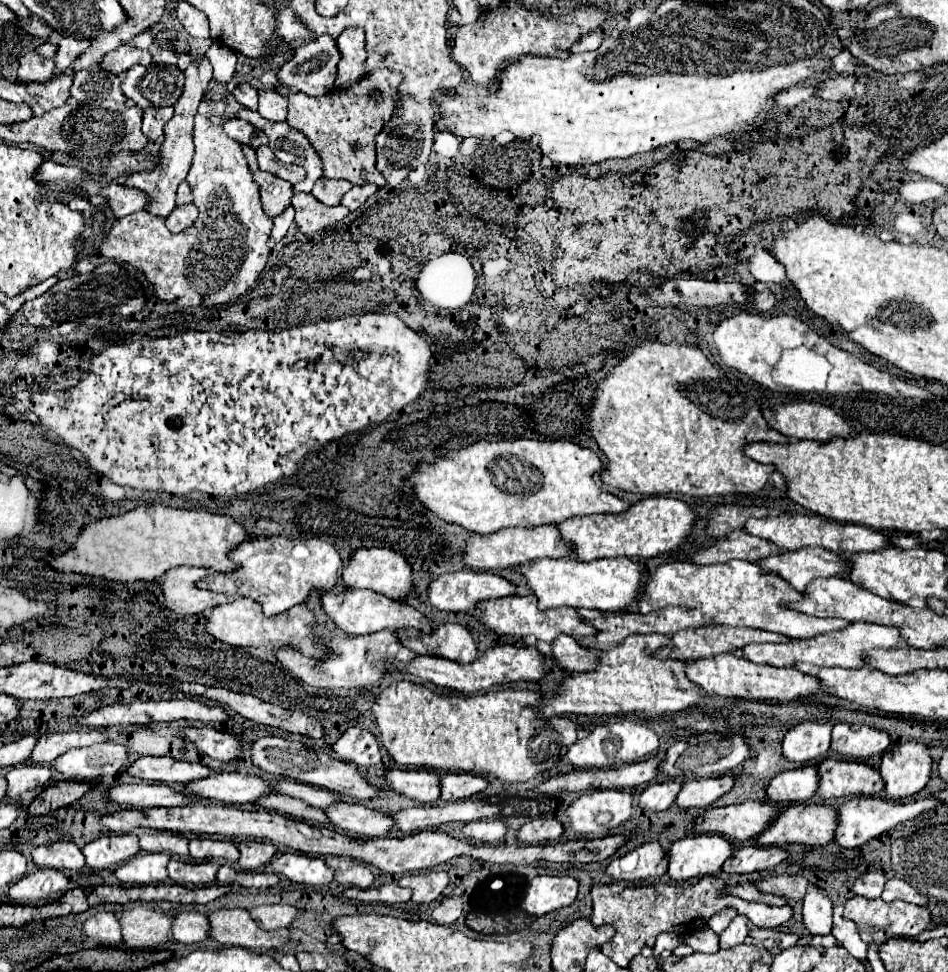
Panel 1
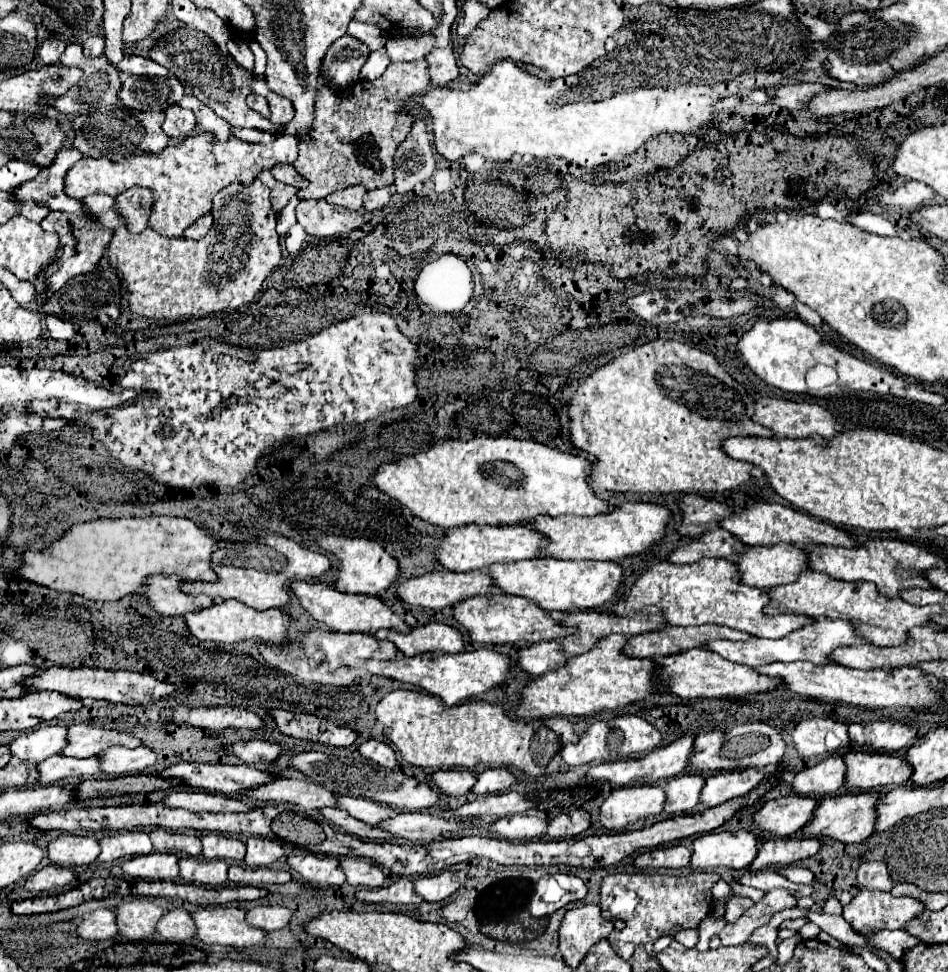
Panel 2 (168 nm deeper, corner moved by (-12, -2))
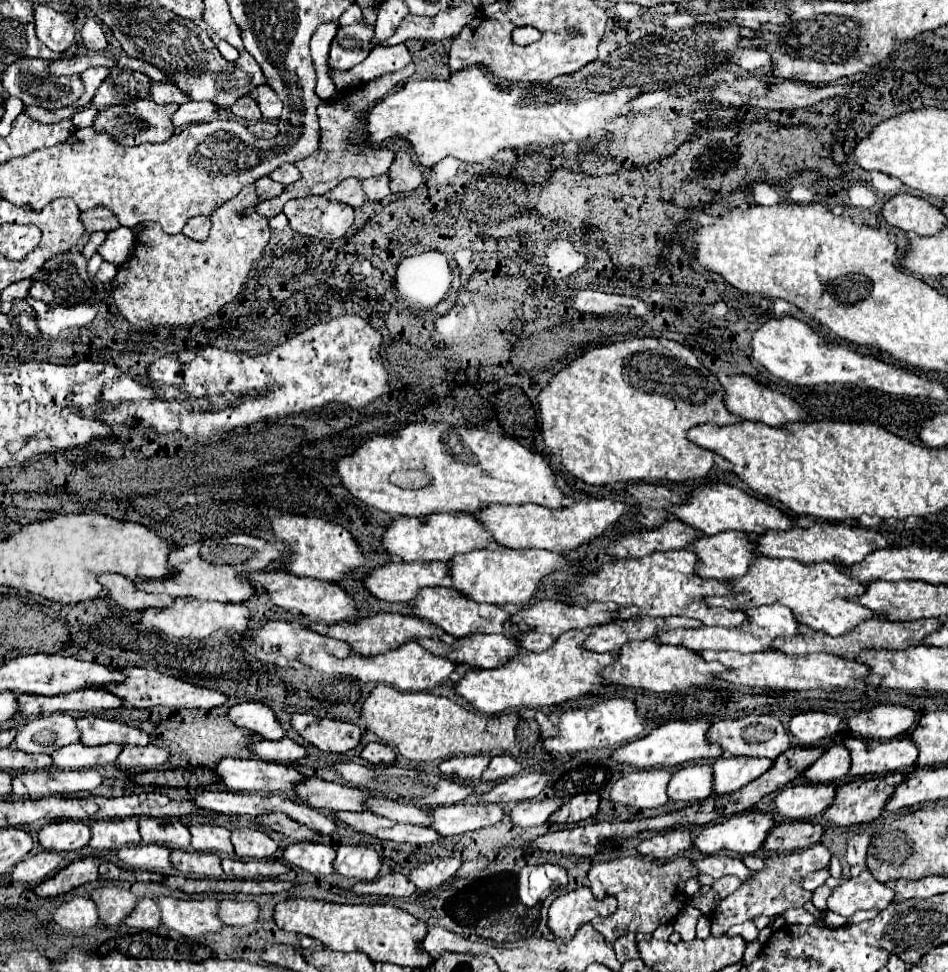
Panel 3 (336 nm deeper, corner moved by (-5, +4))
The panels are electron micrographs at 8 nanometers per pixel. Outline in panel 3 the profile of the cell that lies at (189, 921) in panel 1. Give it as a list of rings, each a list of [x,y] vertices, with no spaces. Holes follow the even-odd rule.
[[[153,899],[137,901],[137,905],[133,907],[133,913],[129,913],[129,917],[125,917],[123,923],[127,927],[135,927],[135,929],[143,929],[143,931],[157,929],[161,925],[157,903]]]

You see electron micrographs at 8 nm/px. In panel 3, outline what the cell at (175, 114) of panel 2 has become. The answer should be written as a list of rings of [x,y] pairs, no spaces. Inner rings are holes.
[[[189,101],[179,107],[179,111],[173,115],[173,125],[189,125],[189,123],[201,123],[207,121],[219,107],[211,101]]]

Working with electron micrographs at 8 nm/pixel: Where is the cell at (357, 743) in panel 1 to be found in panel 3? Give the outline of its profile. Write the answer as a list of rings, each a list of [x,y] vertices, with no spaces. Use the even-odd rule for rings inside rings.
[[[369,743],[361,757],[373,765],[393,765],[395,763],[395,751],[383,743]]]

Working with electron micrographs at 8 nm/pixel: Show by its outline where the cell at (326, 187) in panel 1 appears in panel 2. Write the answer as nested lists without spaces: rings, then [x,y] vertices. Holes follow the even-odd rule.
[[[352,185],[352,187],[346,187],[346,189],[334,191],[332,195],[326,197],[326,201],[328,203],[334,203],[334,205],[342,205],[346,209],[360,209],[362,207],[362,195],[364,193],[366,193],[366,187]]]

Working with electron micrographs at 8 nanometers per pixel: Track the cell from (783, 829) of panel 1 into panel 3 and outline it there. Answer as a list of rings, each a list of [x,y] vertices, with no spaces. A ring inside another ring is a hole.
[[[889,773],[885,777],[859,779],[837,787],[833,805],[823,813],[827,821],[839,827],[851,827],[857,823],[867,823],[877,819],[885,801],[893,795],[893,789],[905,779],[905,773]]]

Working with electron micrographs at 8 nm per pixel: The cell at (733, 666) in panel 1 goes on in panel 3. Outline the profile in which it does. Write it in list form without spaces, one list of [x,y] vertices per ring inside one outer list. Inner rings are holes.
[[[631,641],[625,643],[623,649],[617,651],[617,661],[601,671],[605,683],[637,687],[651,693],[669,693],[669,691],[683,691],[693,685],[701,685],[713,681],[715,673],[721,673],[723,667],[719,663],[705,663],[695,651],[663,645],[657,641]]]

